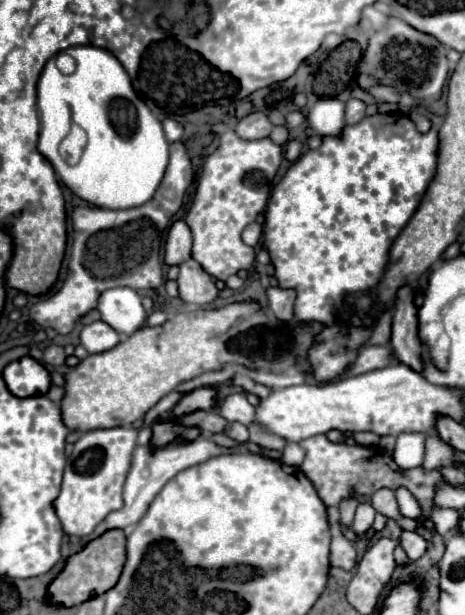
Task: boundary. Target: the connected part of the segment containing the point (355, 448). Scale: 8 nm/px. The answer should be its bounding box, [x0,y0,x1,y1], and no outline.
[300,435,446,529]

